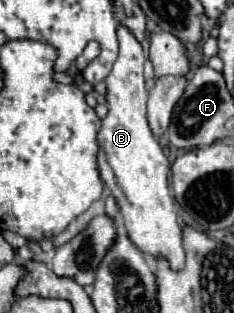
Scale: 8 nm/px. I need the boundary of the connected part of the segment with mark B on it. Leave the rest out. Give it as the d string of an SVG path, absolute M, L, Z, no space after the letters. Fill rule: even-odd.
M119 27L117 35L119 57L105 79L109 113L99 131L101 179L121 207L129 239L151 257L165 257L173 269L181 269L185 265L185 251L181 243L181 225L177 223L169 191L169 161L147 123L147 89L143 79L145 55L129 29Z

